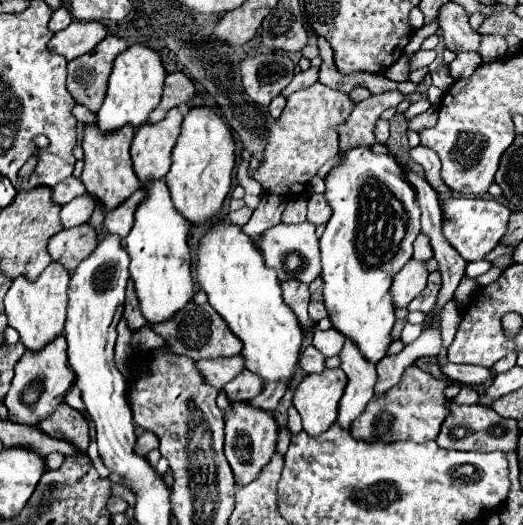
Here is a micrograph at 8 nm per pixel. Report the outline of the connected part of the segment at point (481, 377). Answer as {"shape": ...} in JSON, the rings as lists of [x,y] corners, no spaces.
{"shape":[[[445,364],[441,368],[451,380],[457,382],[465,382],[471,386],[481,386],[483,382],[487,382],[489,378],[493,378],[493,368],[485,368],[485,366],[473,366],[473,364]]]}

